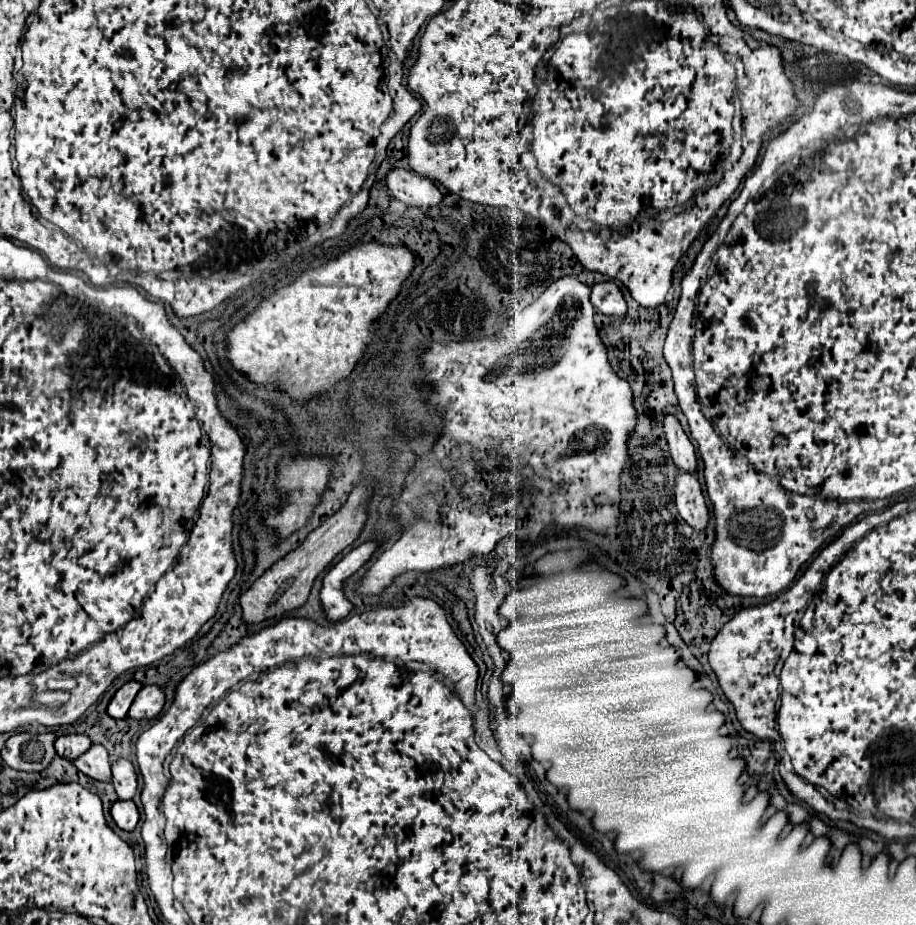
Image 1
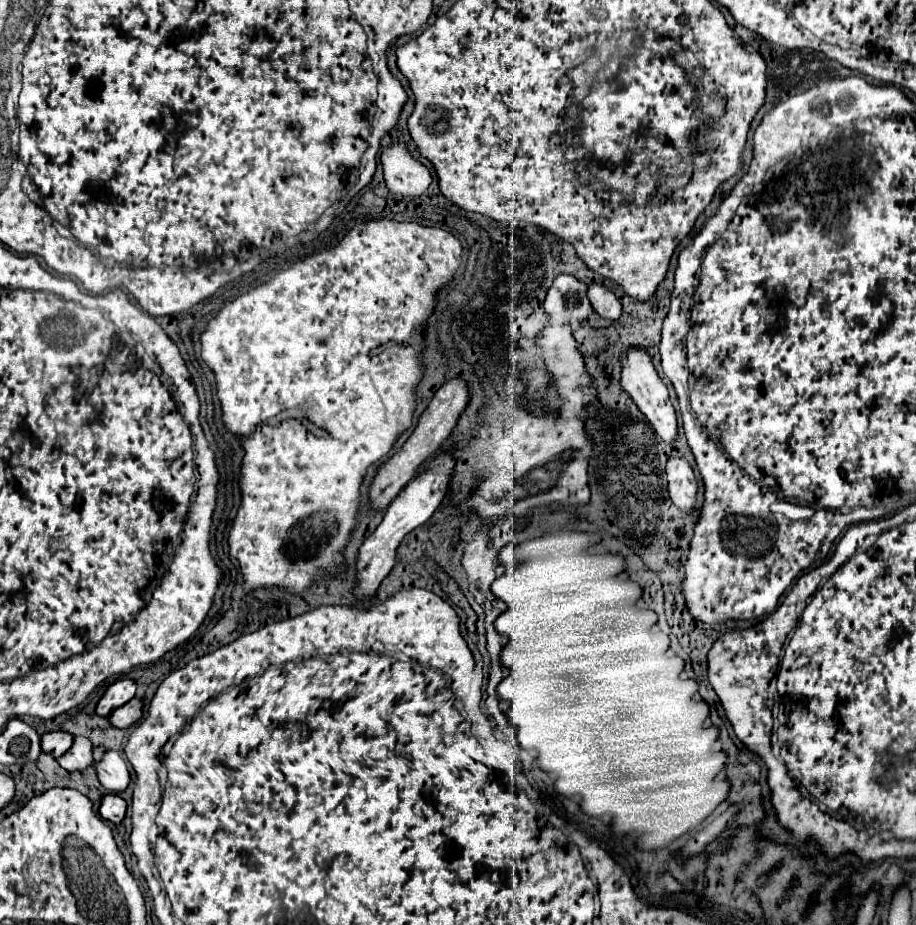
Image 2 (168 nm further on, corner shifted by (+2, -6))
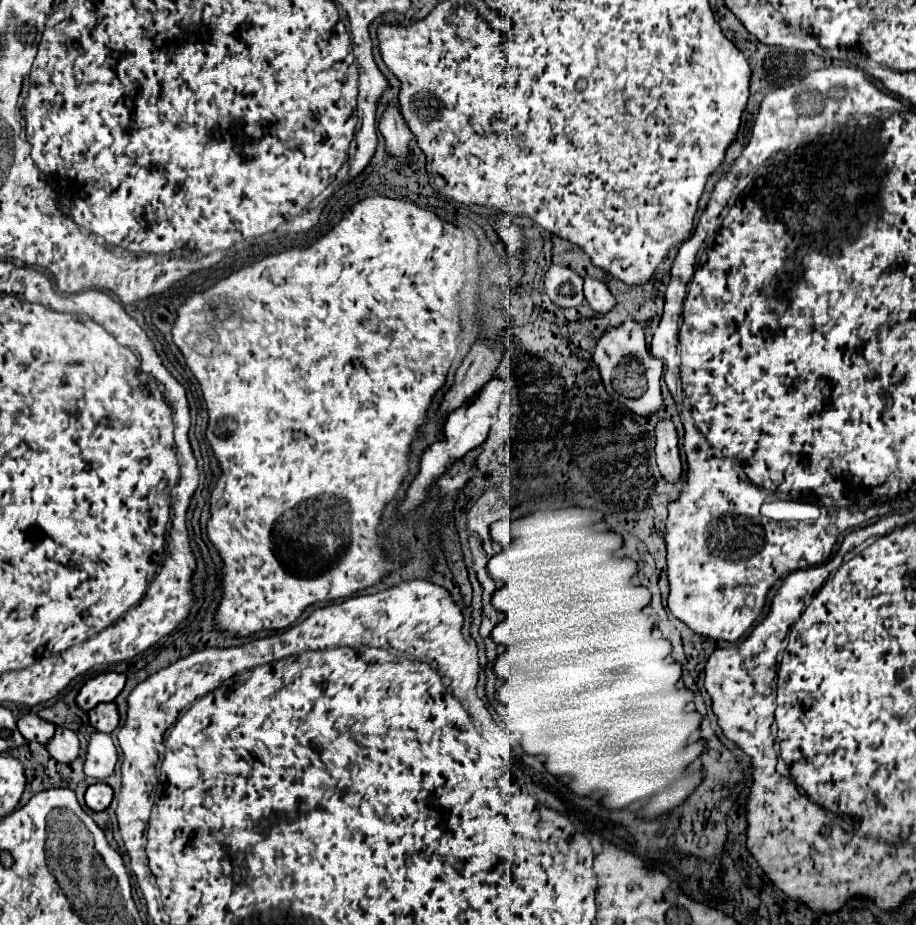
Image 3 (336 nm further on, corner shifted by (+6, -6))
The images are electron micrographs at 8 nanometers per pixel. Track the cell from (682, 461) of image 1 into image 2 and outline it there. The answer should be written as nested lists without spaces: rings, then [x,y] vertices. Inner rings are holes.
[[[630,349],[624,357],[622,357],[622,389],[634,399],[634,403],[640,407],[640,411],[646,415],[646,419],[652,423],[652,427],[656,429],[656,435],[660,435],[660,439],[664,439],[664,443],[674,443],[676,435],[678,435],[678,423],[676,423],[676,413],[674,407],[668,399],[668,391],[666,385],[662,383],[662,379],[658,377],[652,359],[646,355],[644,349]]]

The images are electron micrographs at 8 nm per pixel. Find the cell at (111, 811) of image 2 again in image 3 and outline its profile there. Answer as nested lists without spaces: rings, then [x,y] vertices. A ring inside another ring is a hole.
[[[94,783],[86,789],[86,805],[94,811],[104,811],[112,801],[112,787],[106,783]]]

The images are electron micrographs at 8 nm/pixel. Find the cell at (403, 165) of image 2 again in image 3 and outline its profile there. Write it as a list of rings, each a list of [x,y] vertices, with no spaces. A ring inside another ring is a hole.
[[[386,105],[380,123],[380,133],[386,139],[386,151],[394,157],[406,157],[408,155],[408,141],[412,139],[412,131],[408,129],[406,119],[402,117],[400,109],[396,105]]]

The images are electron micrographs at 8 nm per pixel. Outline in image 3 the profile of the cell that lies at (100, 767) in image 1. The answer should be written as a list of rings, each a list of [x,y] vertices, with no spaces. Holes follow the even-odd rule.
[[[56,727],[54,737],[48,741],[46,749],[50,751],[50,755],[54,759],[58,759],[60,763],[70,763],[78,757],[80,753],[80,745],[78,745],[78,737],[74,731],[70,731],[68,727]]]

